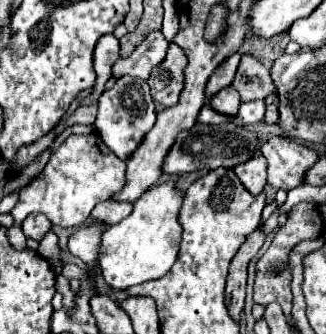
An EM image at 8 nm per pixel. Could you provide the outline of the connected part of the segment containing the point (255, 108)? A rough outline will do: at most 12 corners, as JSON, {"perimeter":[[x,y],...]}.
{"perimeter":[[247,101],[239,107],[239,123],[263,121],[265,103]]}

